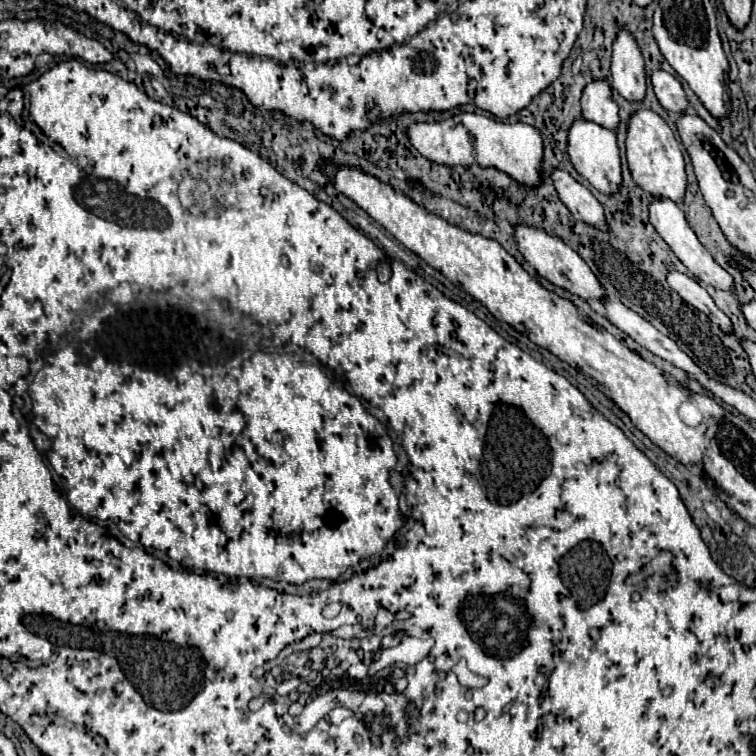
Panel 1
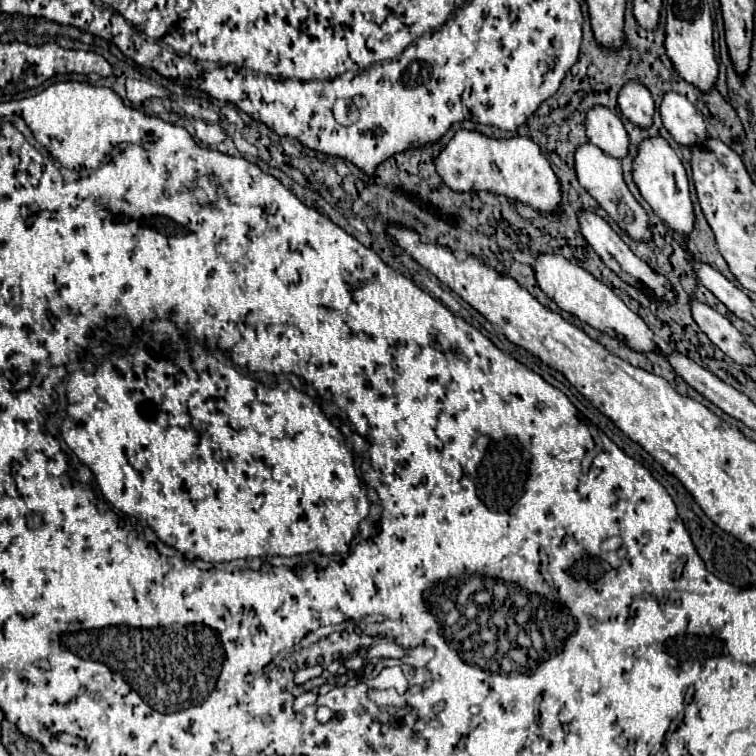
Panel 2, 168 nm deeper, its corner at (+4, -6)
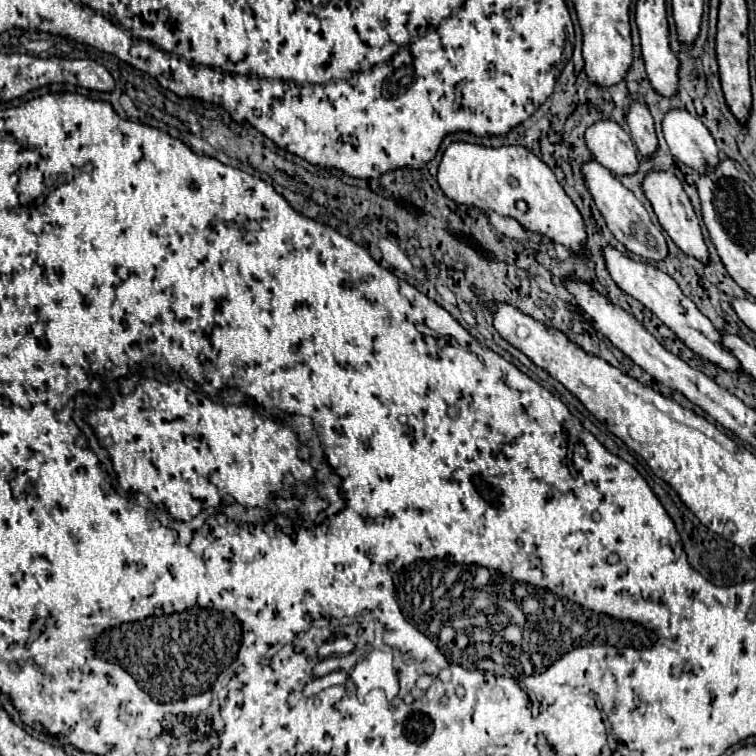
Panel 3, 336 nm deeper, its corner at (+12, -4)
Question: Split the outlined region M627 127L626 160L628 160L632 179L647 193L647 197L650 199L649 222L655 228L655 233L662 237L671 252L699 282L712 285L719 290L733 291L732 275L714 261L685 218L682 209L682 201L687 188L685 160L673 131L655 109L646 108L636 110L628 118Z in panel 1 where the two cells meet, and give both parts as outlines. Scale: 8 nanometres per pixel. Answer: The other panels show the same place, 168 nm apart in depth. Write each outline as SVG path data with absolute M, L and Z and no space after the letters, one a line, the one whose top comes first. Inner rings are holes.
M642 108L628 118L626 134L626 160L631 177L647 195L668 198L682 204L686 192L685 160L679 142L668 124L654 110Z
M647 195L647 197L650 199L648 206L650 225L655 228L655 233L662 237L664 243L681 261L682 265L686 266L691 275L699 282L712 285L719 290L733 291L734 279L732 279L732 275L716 263L708 250L702 246L696 233L688 225L682 204L673 202L668 198L659 198L652 195Z

